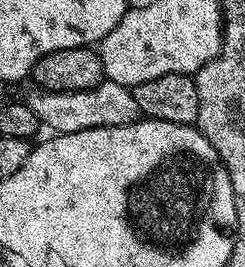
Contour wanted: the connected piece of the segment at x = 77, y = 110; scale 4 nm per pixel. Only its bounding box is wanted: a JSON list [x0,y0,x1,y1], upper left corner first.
[26,79,142,134]

